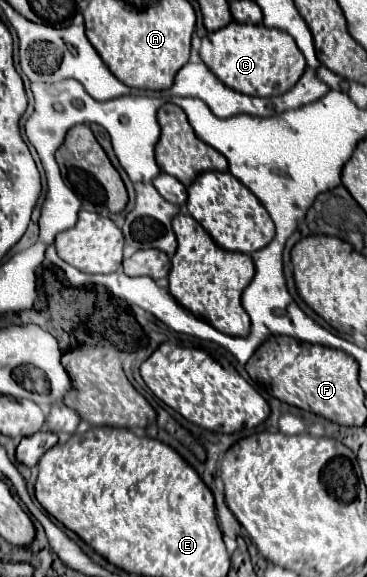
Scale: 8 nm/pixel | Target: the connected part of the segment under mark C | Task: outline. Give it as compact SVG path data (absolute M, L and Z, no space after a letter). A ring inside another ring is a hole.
M237 21L209 33L203 39L201 59L227 87L257 97L275 97L287 93L307 67L303 53L299 47L295 47L295 41L285 31L263 27L261 23L251 25Z

